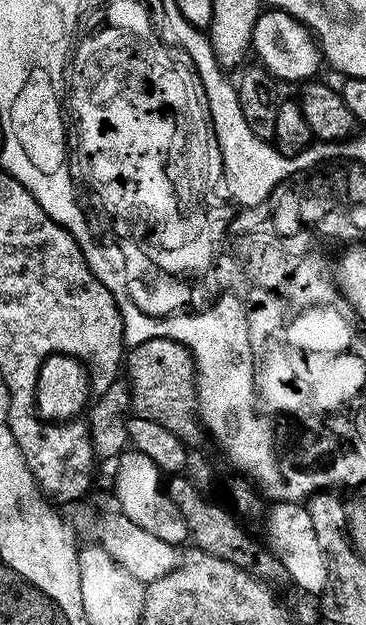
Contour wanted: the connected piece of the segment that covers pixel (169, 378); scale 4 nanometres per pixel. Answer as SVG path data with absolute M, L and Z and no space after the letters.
M149 338L149 342L134 345L125 356L125 380L131 383L131 400L144 420L166 424L169 430L182 433L183 428L197 420L199 409L199 375L195 372L195 358L189 348L169 338Z

